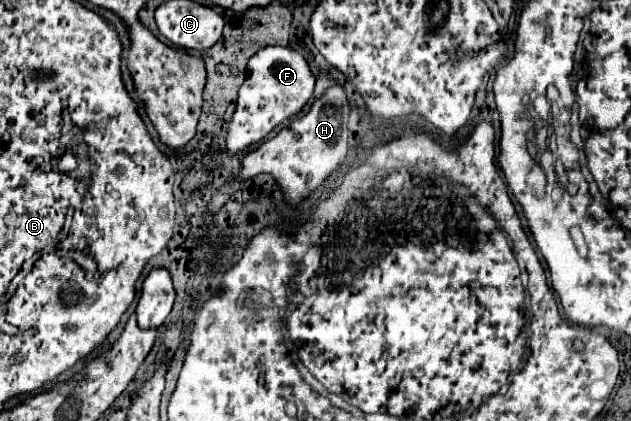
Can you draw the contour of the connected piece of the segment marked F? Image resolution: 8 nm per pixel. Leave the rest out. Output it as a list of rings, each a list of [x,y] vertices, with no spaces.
[[[263,48],[249,60],[247,68],[249,76],[239,90],[237,110],[233,114],[227,134],[227,150],[231,156],[239,154],[245,146],[257,140],[263,140],[277,124],[281,124],[289,116],[295,116],[309,102],[315,86],[315,77],[311,74],[305,58],[291,48]]]

